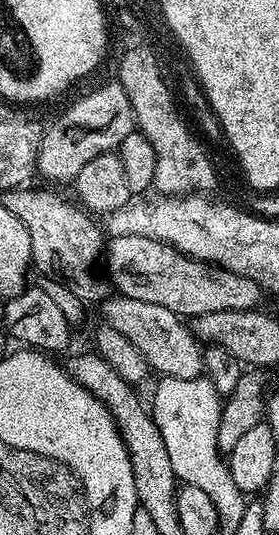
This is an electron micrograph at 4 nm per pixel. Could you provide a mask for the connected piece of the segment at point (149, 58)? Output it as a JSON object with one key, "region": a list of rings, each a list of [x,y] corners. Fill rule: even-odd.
{"region":[[[135,50],[135,54],[127,54],[122,75],[117,79],[125,88],[125,96],[129,96],[138,133],[144,134],[149,144],[153,144],[153,152],[157,155],[154,189],[163,196],[175,196],[180,192],[211,192],[215,182],[217,186],[217,171],[200,139],[195,139],[190,128],[183,123],[157,58],[155,50],[147,54],[143,54],[143,50]]]}

